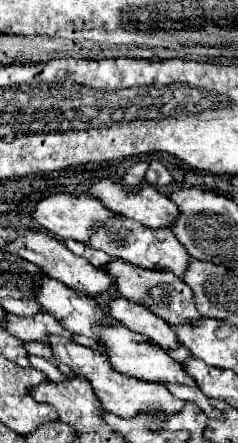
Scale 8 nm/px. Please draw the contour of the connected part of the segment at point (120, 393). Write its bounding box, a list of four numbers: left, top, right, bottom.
[47,336,185,418]

